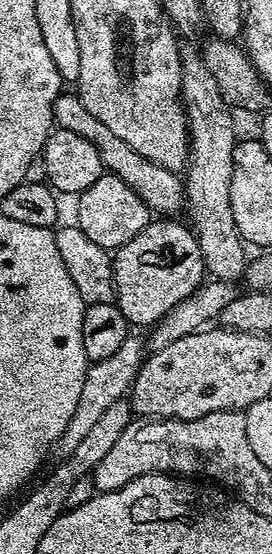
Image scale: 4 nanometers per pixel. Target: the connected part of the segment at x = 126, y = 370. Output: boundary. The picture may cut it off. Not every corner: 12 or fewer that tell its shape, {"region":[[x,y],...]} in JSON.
{"region":[[130,335],[114,355],[89,364],[78,407],[56,440],[68,457],[113,403],[125,400],[144,364]]}

